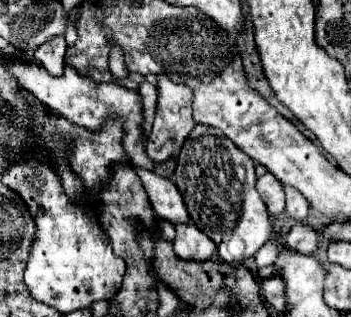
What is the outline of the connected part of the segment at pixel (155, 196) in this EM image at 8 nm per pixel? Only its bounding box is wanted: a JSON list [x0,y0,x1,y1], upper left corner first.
[138,170,190,224]

